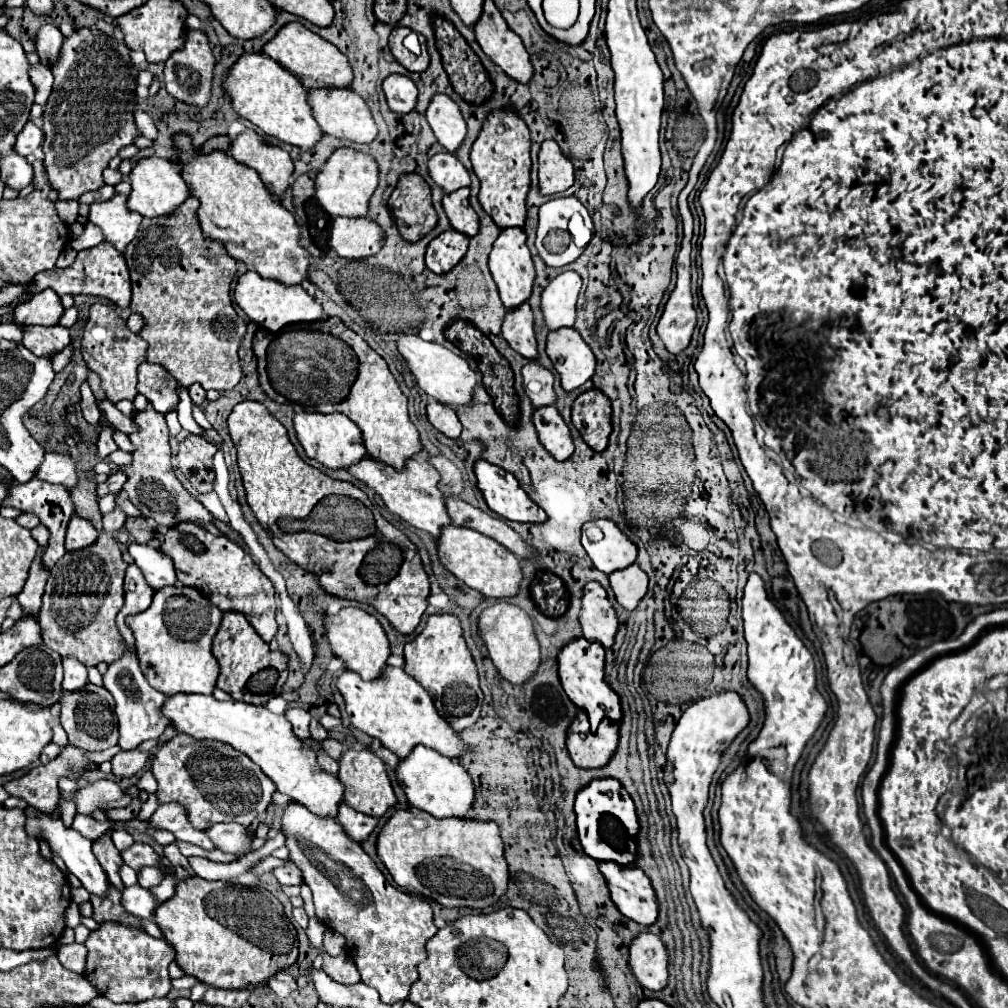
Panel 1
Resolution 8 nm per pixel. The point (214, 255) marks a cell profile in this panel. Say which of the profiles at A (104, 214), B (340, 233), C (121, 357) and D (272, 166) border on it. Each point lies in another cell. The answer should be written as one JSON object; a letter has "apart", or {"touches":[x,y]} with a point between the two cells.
{"A":{"touches":[135,235]},"B":"apart","C":{"touches":[147,344]},"D":"apart"}

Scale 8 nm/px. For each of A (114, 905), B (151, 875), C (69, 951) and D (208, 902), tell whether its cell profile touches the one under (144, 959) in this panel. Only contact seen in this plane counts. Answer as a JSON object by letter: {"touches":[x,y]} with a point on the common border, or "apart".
{"A":{"touches":[122,924]},"B":"apart","C":{"touches":[86,958]},"D":{"touches":[171,946]}}

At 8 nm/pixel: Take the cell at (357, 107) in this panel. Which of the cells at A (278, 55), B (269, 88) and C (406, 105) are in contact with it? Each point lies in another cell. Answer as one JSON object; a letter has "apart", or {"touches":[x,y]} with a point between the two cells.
{"A":{"touches":[329,87]},"B":{"touches":[313,115]},"C":"apart"}

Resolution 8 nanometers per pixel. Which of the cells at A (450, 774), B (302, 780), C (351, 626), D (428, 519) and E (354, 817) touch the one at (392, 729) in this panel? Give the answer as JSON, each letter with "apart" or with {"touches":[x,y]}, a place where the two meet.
{"A":{"touches":[429,748]},"B":"apart","C":{"touches":[365,679]},"D":"apart","E":"apart"}

